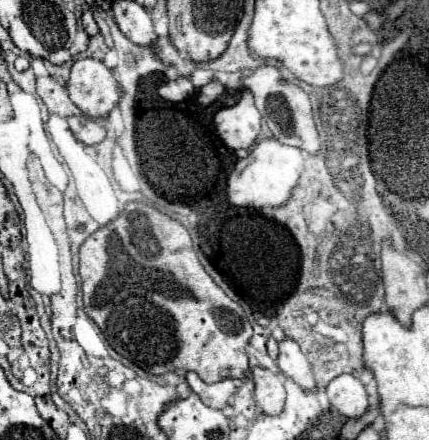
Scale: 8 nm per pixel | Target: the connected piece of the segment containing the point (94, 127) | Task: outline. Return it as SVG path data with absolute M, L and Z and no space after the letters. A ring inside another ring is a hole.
M79 115L79 117L69 117L69 127L75 135L77 141L85 143L85 145L95 145L101 143L105 139L105 129L99 125L99 121L87 117L87 115Z

